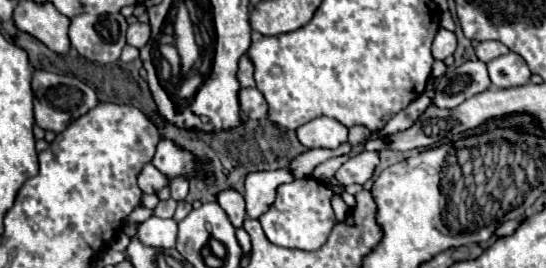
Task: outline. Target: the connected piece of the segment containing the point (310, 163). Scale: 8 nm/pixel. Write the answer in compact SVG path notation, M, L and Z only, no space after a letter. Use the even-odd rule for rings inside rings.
M345 141L345 143L339 145L337 149L311 149L311 151L299 155L295 161L291 161L289 167L293 169L295 177L309 177L311 171L313 171L319 163L323 163L323 161L327 161L327 159L331 159L331 157L349 153L349 151L351 151L351 143L349 143L349 141Z

